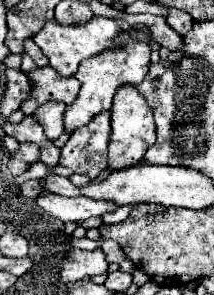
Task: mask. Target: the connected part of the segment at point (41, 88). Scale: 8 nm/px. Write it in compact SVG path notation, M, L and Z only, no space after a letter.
M51 66L37 68L37 70L29 72L27 76L35 84L35 88L31 90L31 96L21 104L21 110L27 116L33 114L39 106L43 106L43 102L59 100L59 102L71 104L77 98L79 88L81 88L81 84L79 84L79 80L75 76L63 78Z

